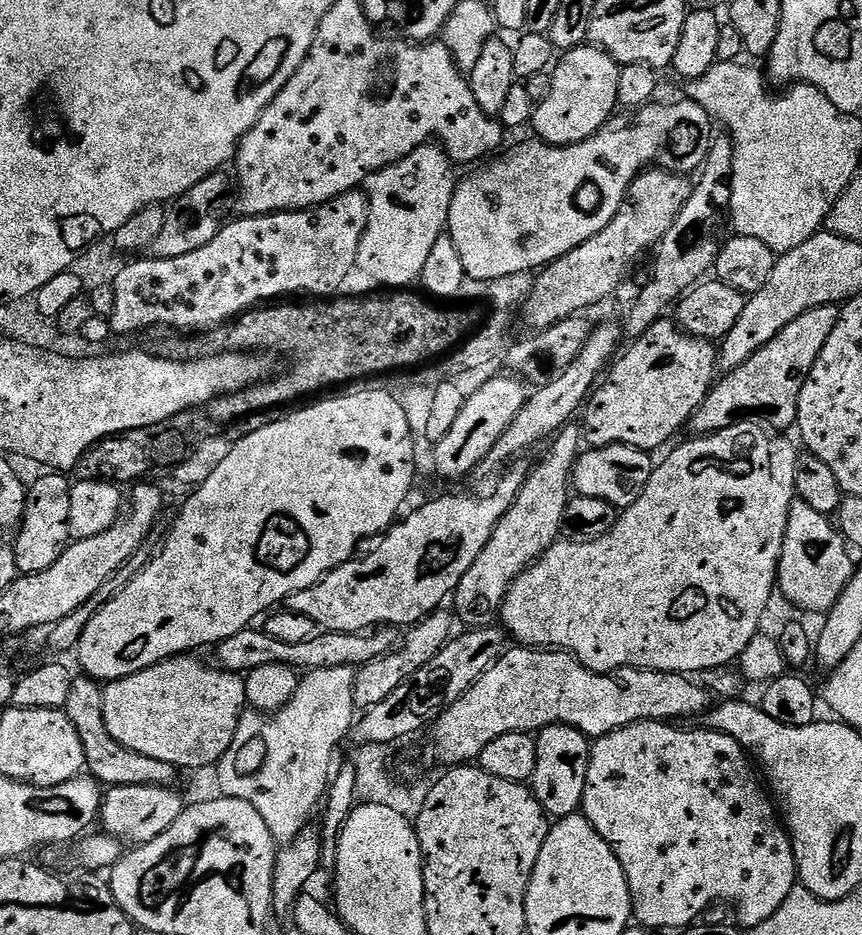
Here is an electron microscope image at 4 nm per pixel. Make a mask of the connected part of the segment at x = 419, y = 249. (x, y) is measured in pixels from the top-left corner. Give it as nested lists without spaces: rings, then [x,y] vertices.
[[[429,142],[414,149],[406,159],[399,160],[397,164],[390,164],[387,168],[381,168],[368,177],[368,225],[358,246],[356,268],[359,271],[362,270],[370,279],[385,284],[388,287],[385,289],[388,290],[404,290],[419,281],[422,268],[426,266],[426,258],[430,258],[430,250],[434,250],[434,242],[438,242],[438,238],[445,235],[448,226],[450,202],[454,198],[458,183],[455,170],[457,171],[452,157],[443,147]]]

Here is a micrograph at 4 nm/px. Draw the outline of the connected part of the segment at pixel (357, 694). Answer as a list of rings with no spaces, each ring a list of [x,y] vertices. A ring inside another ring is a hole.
[[[437,610],[431,616],[424,617],[419,624],[411,629],[408,636],[408,645],[404,649],[393,651],[391,654],[375,660],[369,664],[361,664],[355,671],[356,685],[354,686],[354,698],[356,707],[360,710],[367,710],[378,706],[378,702],[386,702],[402,682],[406,682],[417,672],[423,664],[428,664],[434,654],[438,654],[449,640],[453,639],[452,620],[454,616],[451,611]]]

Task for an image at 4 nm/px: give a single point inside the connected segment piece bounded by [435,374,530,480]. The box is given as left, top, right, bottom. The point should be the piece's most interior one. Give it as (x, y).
(486, 415)

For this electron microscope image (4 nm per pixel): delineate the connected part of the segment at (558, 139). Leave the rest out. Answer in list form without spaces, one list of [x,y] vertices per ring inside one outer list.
[[[581,46],[567,49],[555,61],[550,75],[552,85],[546,102],[535,105],[530,128],[549,146],[577,144],[590,138],[612,119],[618,108],[618,78],[621,65],[603,48]]]

